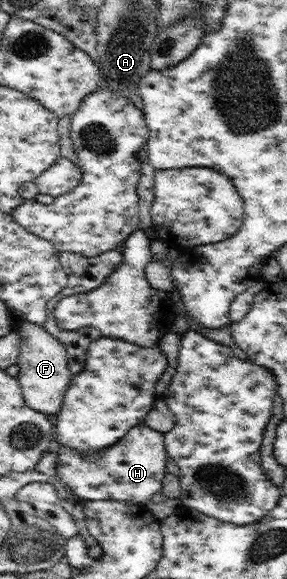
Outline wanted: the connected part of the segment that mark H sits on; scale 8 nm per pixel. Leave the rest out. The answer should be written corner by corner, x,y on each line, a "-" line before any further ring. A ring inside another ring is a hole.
145,424
131,428
116,444
95,453
75,453
74,449
60,445
56,474
74,494
86,501
132,501
147,505
156,492
161,492
166,460
165,433
152,430

